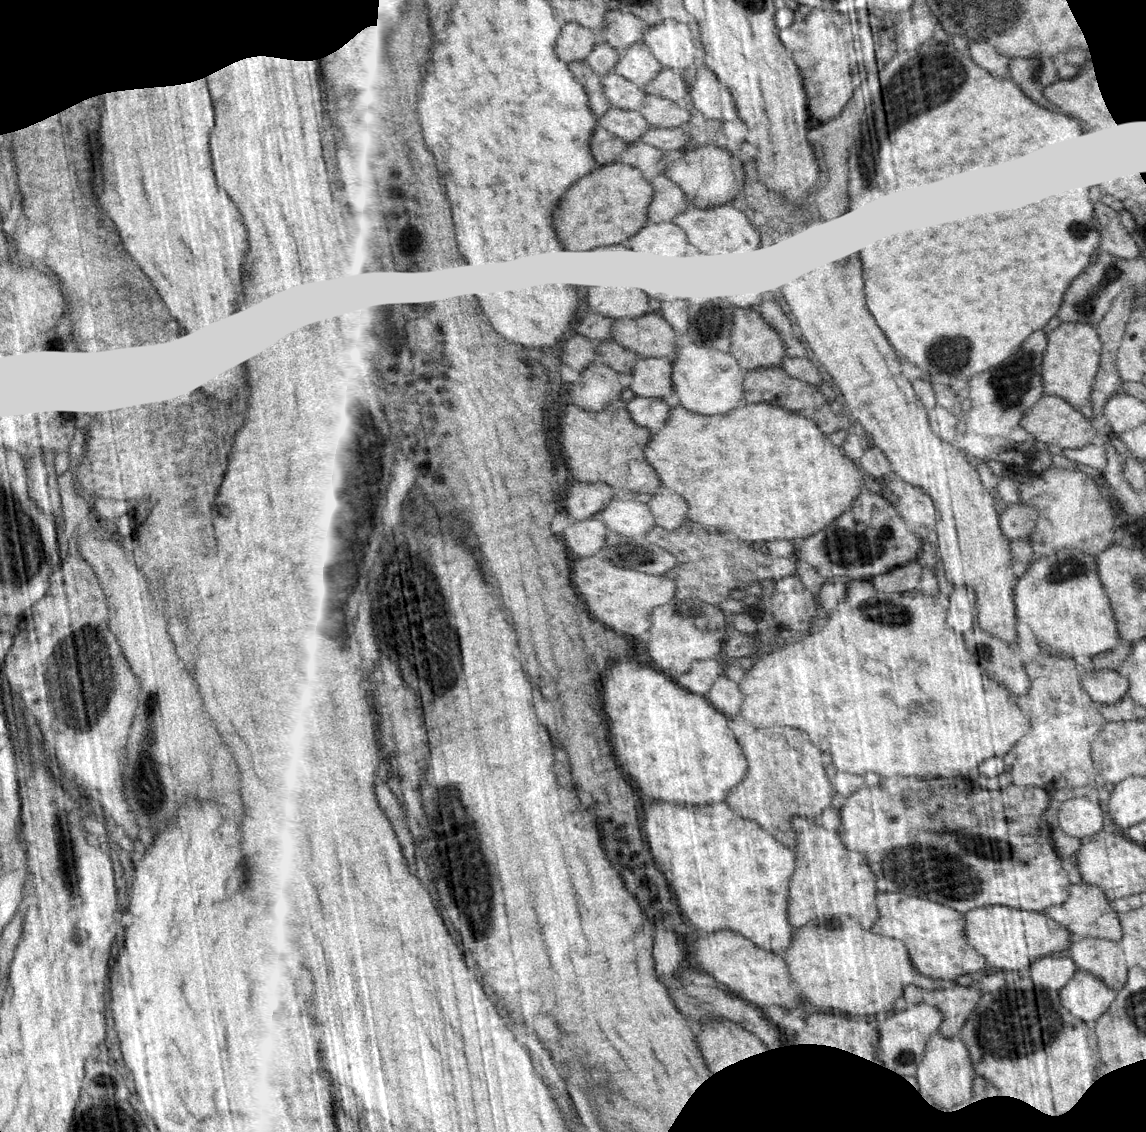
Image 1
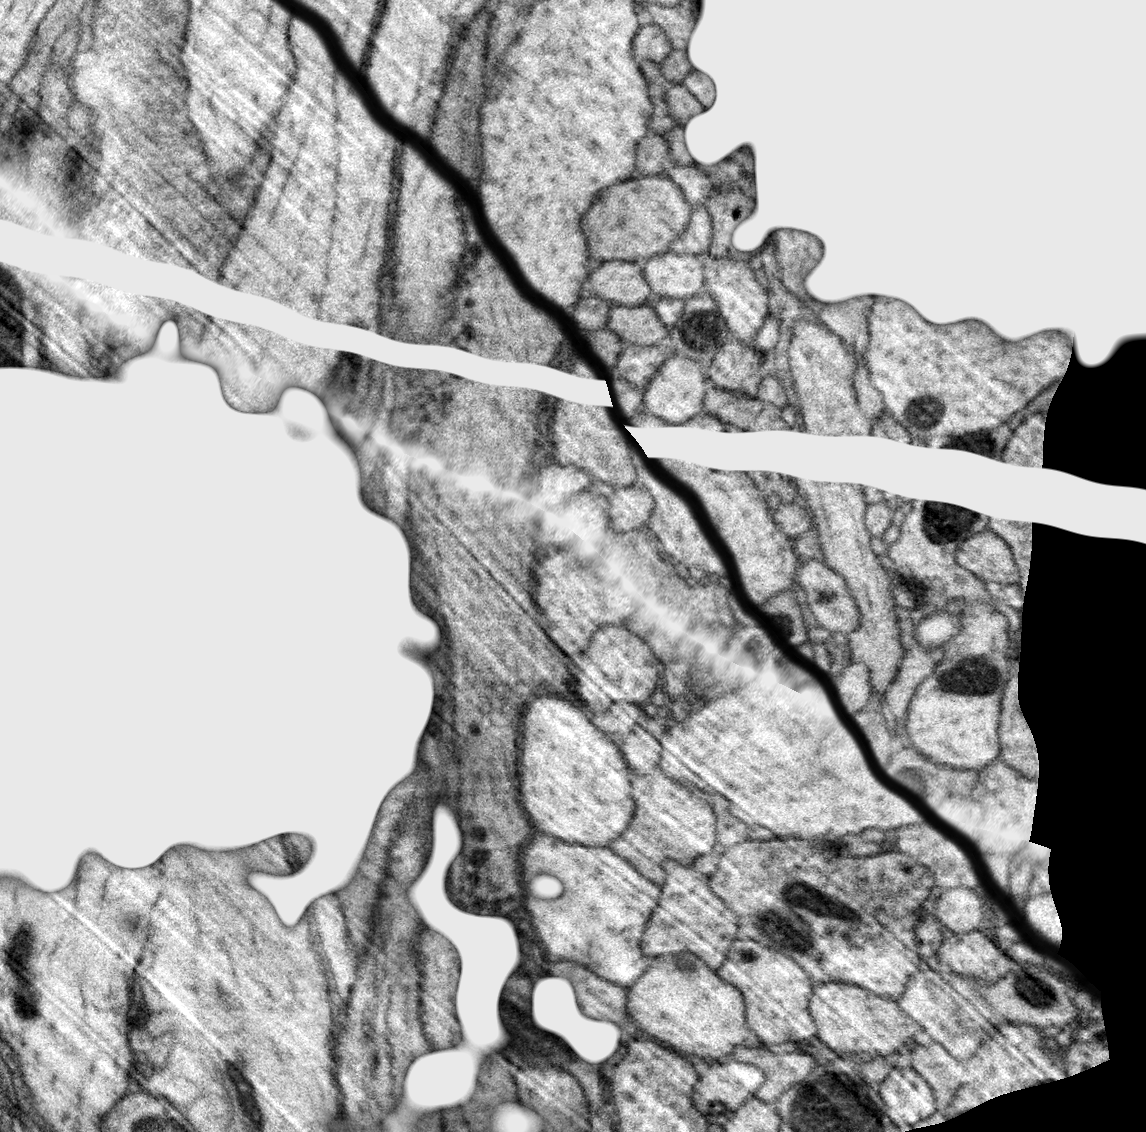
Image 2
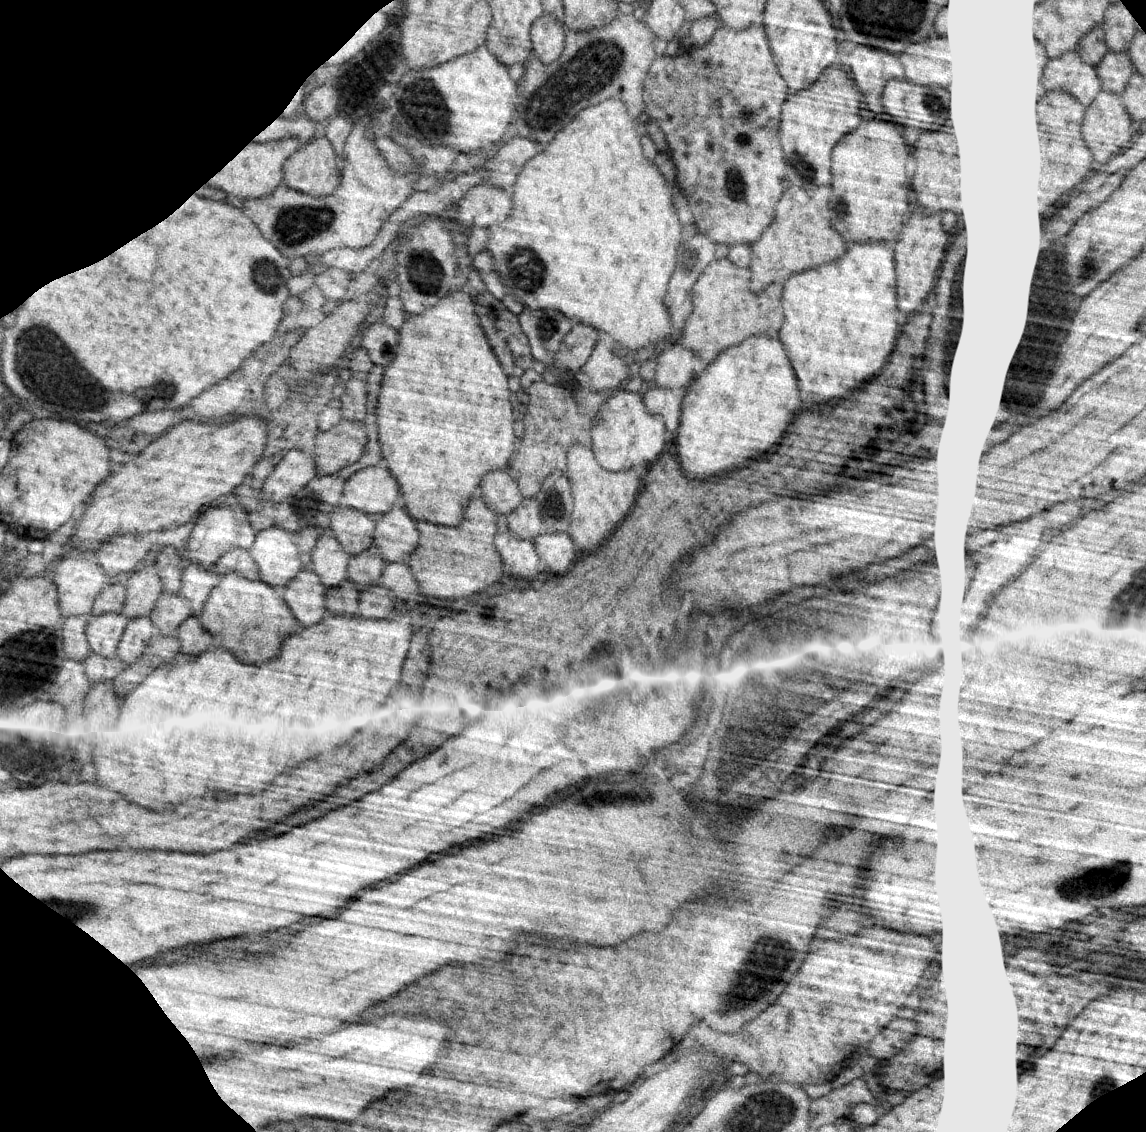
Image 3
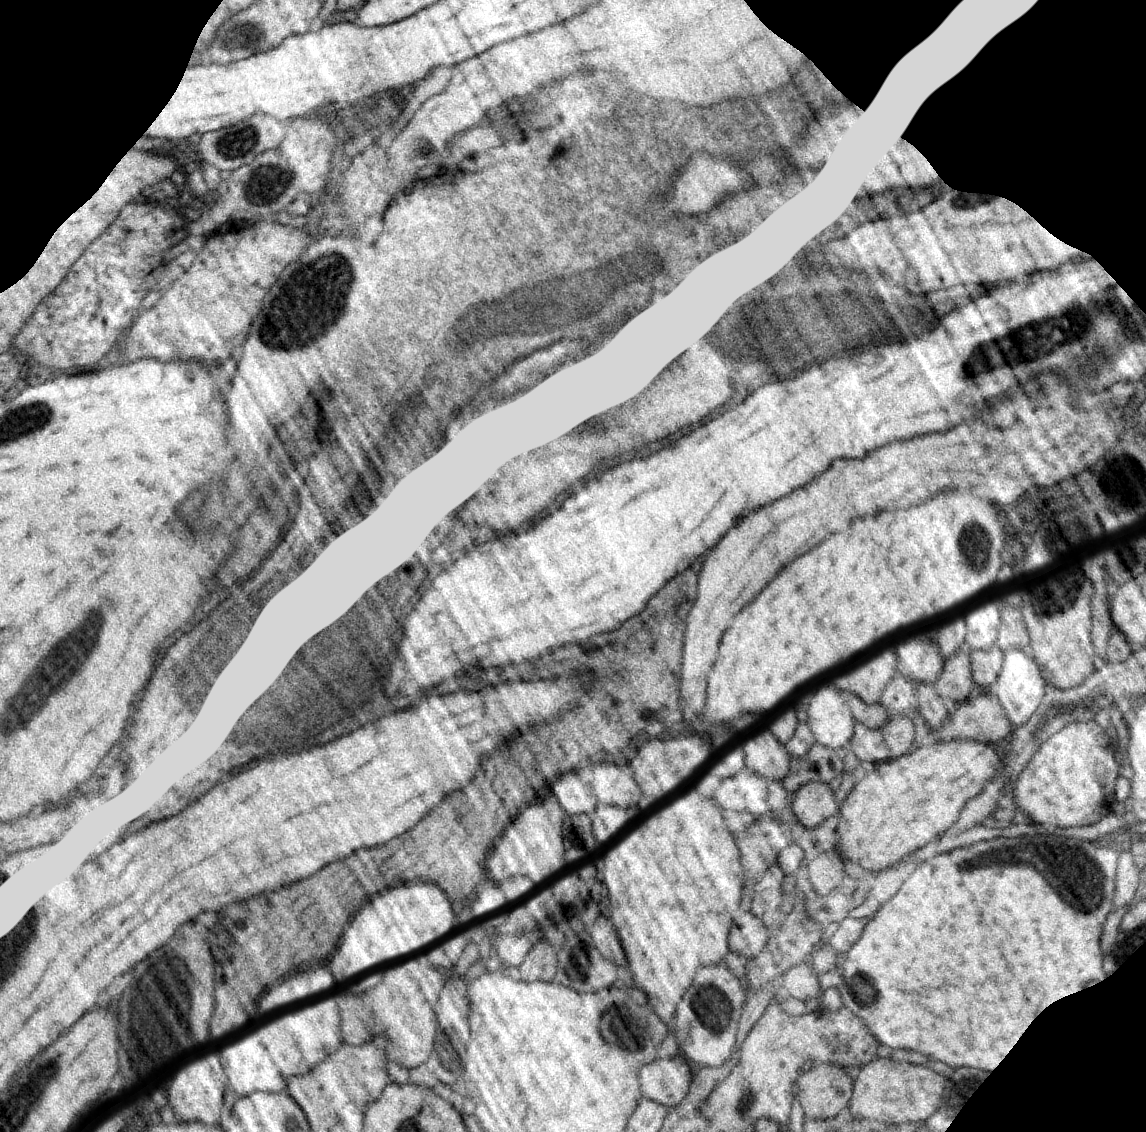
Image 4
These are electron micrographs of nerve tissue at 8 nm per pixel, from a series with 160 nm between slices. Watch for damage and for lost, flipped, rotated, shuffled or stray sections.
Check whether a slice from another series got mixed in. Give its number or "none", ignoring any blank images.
none

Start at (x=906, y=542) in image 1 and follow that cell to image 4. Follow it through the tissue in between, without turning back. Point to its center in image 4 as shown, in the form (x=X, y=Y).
(x=605, y=935)

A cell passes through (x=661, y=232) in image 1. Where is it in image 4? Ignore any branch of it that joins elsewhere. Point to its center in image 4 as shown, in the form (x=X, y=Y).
(x=830, y=720)

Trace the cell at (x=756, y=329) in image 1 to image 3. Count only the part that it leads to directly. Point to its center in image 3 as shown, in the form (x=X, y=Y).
(x=344, y=441)

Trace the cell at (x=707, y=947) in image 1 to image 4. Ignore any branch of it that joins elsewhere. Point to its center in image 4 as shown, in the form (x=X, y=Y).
(x=197, y=1089)

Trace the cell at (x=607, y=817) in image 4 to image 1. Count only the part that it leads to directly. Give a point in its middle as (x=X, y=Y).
(x=627, y=516)

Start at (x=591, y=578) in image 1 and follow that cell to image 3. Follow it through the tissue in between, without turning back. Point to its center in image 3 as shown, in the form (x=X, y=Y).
(x=601, y=497)

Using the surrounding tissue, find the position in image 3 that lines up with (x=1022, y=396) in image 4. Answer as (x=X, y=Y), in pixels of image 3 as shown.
(x=64, y=862)

